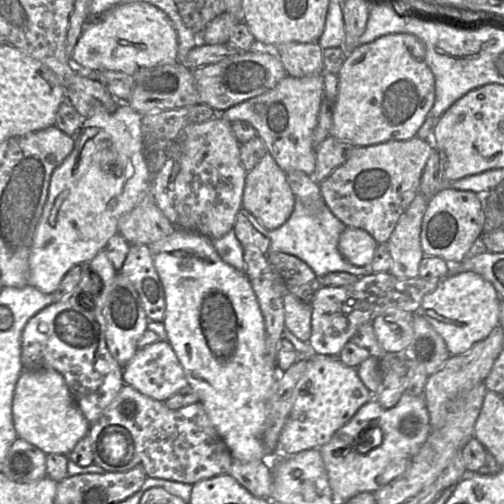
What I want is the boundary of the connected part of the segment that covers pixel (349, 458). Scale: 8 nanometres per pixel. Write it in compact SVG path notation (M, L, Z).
M402 394L398 403L389 409L383 408L376 399L369 400L319 451L322 455L329 485L337 502L363 492L375 493L383 486L401 476L430 433L430 418L423 396Z

